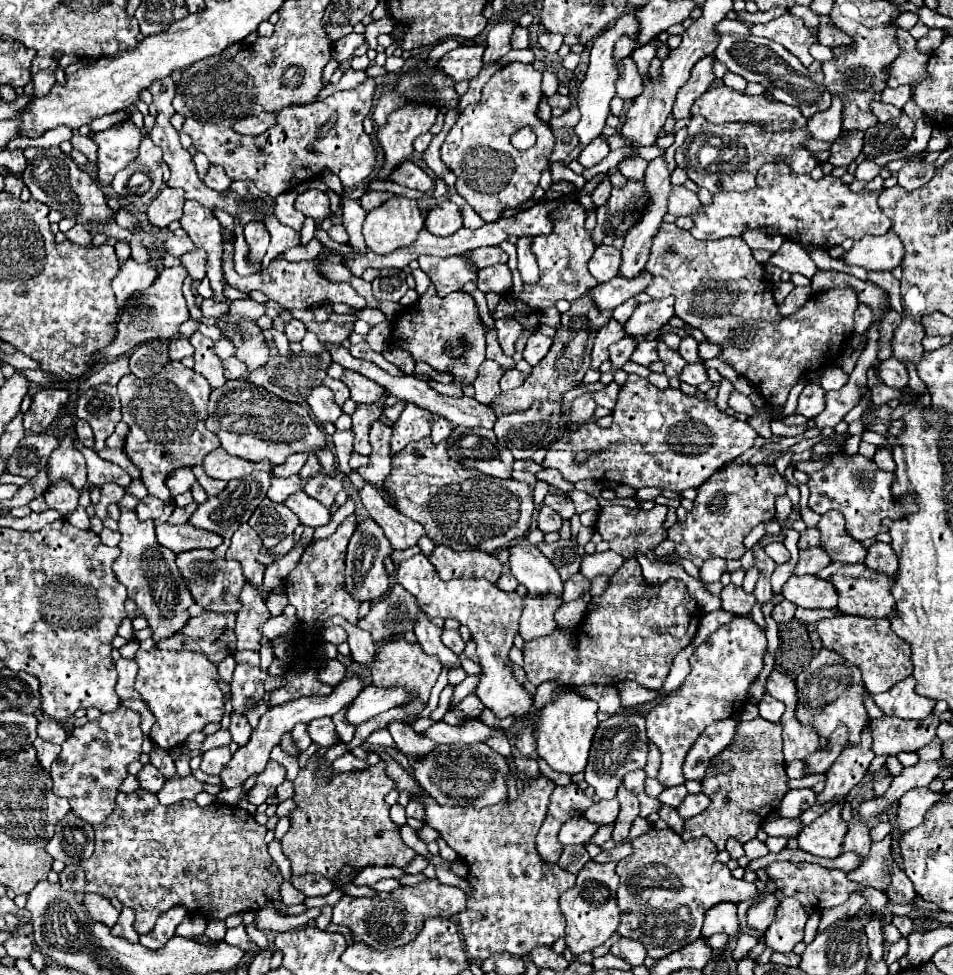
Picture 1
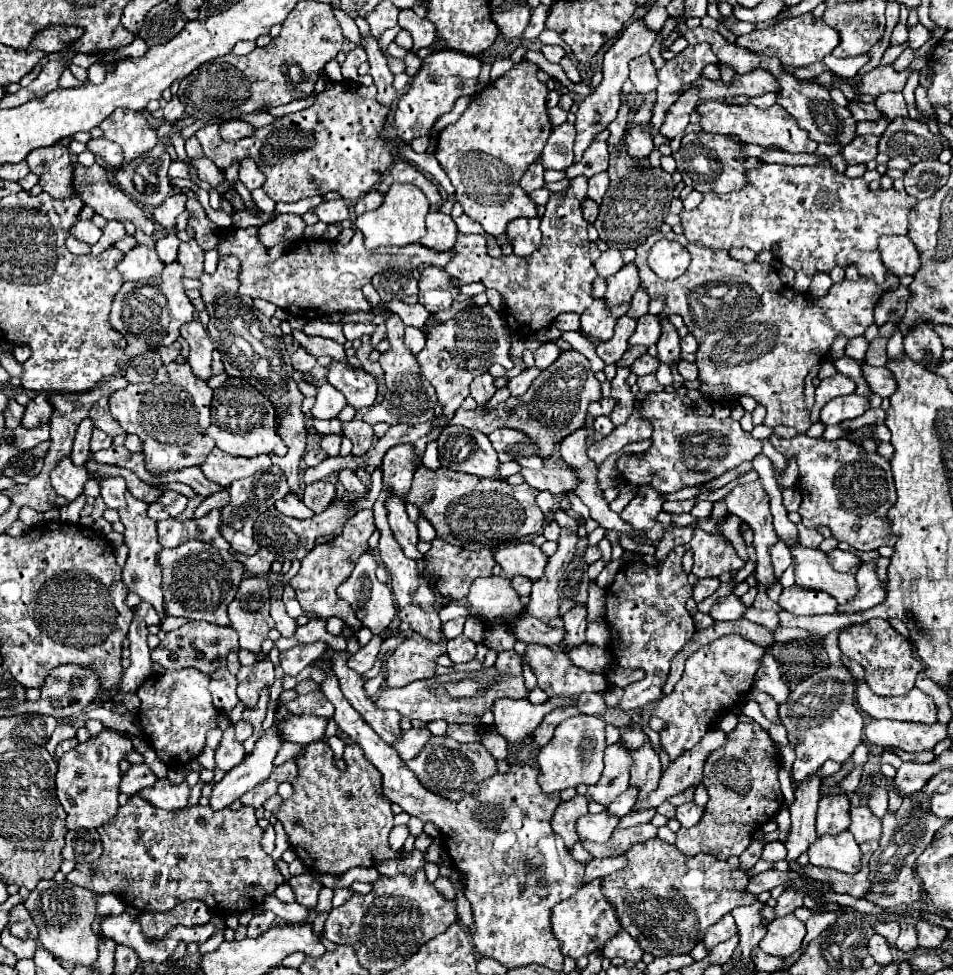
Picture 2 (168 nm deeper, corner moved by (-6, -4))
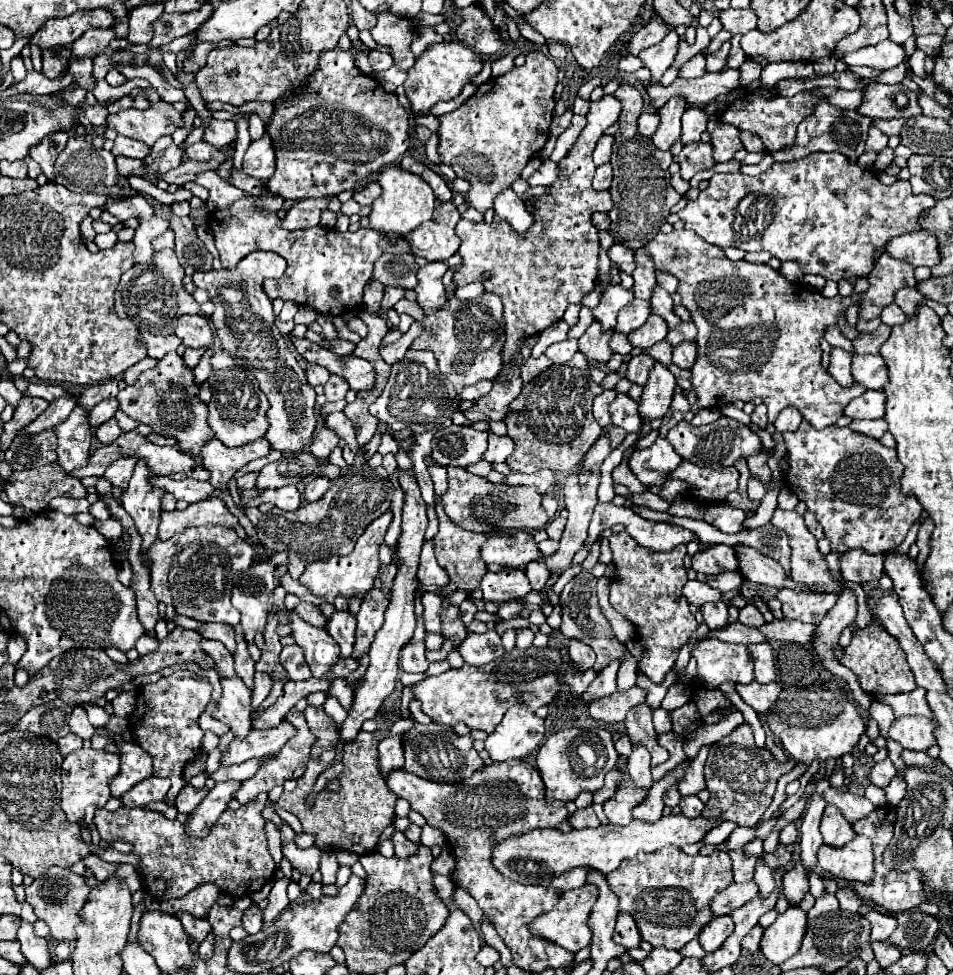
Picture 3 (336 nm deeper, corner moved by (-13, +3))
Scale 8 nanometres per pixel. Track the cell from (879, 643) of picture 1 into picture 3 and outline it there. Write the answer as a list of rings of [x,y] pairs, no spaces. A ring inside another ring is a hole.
[[[877,619],[869,627],[853,631],[851,643],[843,647],[839,663],[849,667],[857,675],[865,693],[893,695],[893,693],[907,693],[917,687],[913,679],[913,671],[909,671],[905,653],[901,651],[899,643],[883,629],[883,625]]]

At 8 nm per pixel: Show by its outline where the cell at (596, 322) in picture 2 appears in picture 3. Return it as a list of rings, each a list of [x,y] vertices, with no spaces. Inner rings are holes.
[[[593,323],[583,337],[579,339],[579,351],[585,355],[589,367],[595,367],[597,363],[607,363],[611,359],[611,349],[609,349],[609,339],[611,339],[611,331],[601,333],[599,325]]]

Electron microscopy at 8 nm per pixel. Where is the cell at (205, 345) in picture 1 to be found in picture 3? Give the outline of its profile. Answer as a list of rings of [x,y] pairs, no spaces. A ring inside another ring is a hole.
[[[183,315],[177,321],[175,335],[183,341],[185,347],[211,347],[213,345],[213,333],[209,327],[209,321],[201,315]]]

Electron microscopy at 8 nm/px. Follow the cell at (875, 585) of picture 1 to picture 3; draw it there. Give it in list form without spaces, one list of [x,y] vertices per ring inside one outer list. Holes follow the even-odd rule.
[[[775,509],[771,523],[783,529],[791,541],[791,579],[797,583],[807,583],[819,591],[839,593],[843,587],[827,571],[825,557],[817,551],[817,539],[807,531],[803,517],[797,511]]]

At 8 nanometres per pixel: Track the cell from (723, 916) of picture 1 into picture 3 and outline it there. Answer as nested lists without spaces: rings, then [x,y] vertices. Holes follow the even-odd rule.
[[[725,915],[725,917],[713,917],[705,925],[705,931],[701,931],[699,943],[705,949],[705,953],[713,953],[713,951],[717,951],[723,945],[723,941],[731,933],[733,933],[733,919],[729,915]]]

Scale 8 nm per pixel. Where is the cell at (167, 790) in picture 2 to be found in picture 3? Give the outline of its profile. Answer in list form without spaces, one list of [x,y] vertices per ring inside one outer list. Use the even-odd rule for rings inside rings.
[[[149,777],[149,779],[143,779],[141,783],[137,783],[133,789],[129,789],[121,797],[121,801],[123,801],[123,807],[127,807],[127,809],[143,807],[151,801],[163,801],[167,791],[169,791],[169,781],[167,779]]]

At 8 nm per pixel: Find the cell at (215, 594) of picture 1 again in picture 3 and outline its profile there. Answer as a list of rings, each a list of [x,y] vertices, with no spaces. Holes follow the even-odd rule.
[[[203,525],[187,527],[169,541],[157,541],[149,547],[151,561],[151,591],[157,601],[173,605],[177,614],[203,623],[237,625],[237,609],[229,601],[233,575],[247,571],[253,563],[253,547],[233,529]]]

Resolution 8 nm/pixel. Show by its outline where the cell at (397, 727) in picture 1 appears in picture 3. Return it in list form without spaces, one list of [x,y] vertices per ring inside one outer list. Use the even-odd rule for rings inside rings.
[[[335,609],[329,619],[327,631],[341,647],[341,657],[351,657],[351,651],[355,645],[355,623],[357,623],[357,619],[349,609],[345,609],[345,611]]]

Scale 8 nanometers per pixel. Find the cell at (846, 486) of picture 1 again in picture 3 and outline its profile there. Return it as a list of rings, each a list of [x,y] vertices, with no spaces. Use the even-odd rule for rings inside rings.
[[[805,419],[797,431],[783,433],[783,441],[787,447],[787,463],[789,463],[789,469],[785,473],[785,485],[791,493],[799,497],[799,501],[807,505],[809,511],[817,515],[817,521],[821,523],[825,537],[831,541],[831,551],[841,555],[847,549],[861,547],[869,553],[883,553],[903,543],[911,525],[919,520],[923,507],[913,494],[901,493],[899,479],[903,467],[897,459],[895,449],[887,449],[877,439],[855,433],[849,427],[839,429],[837,425],[829,425],[817,431],[809,427]]]

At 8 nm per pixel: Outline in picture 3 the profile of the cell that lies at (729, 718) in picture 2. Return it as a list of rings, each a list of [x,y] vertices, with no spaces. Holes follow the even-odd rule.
[[[703,746],[697,757],[689,761],[689,767],[685,771],[685,779],[679,783],[679,793],[685,795],[697,795],[699,791],[705,789],[705,779],[703,779],[703,765],[707,760],[711,746]]]

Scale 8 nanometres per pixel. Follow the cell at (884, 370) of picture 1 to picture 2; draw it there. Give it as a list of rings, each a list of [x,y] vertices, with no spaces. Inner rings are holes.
[[[864,366],[864,378],[870,386],[870,390],[882,398],[890,398],[890,394],[894,394],[894,390],[898,388],[898,382],[894,382],[894,376],[890,374],[890,370],[884,368],[874,368],[874,366]]]

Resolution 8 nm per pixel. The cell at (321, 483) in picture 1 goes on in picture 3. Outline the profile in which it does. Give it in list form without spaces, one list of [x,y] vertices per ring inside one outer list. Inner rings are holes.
[[[317,477],[317,479],[313,479],[311,483],[307,483],[305,493],[303,493],[303,499],[305,499],[307,503],[313,503],[313,501],[321,499],[327,489],[329,489],[329,479],[327,479],[327,477]]]

